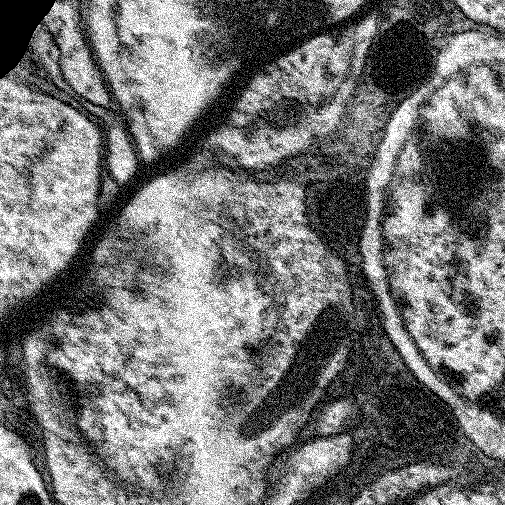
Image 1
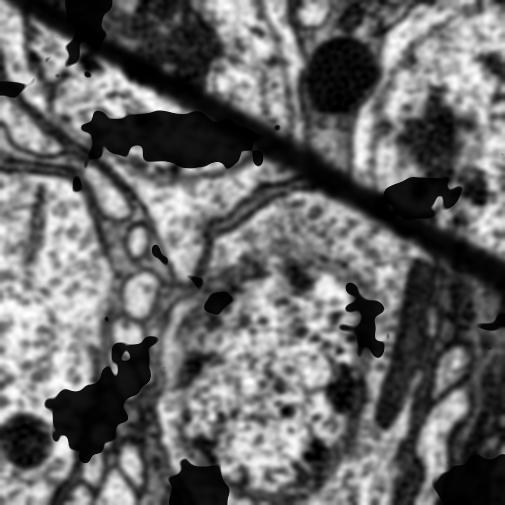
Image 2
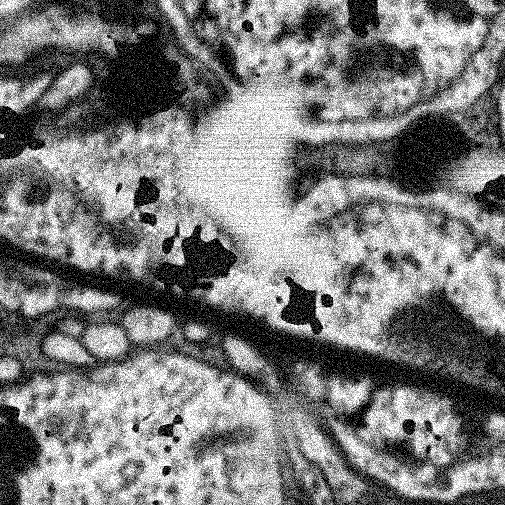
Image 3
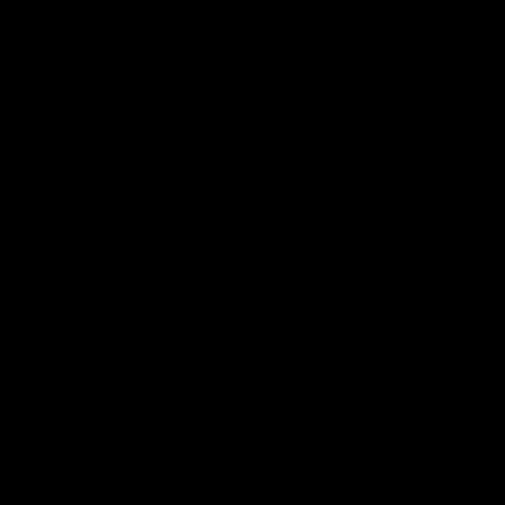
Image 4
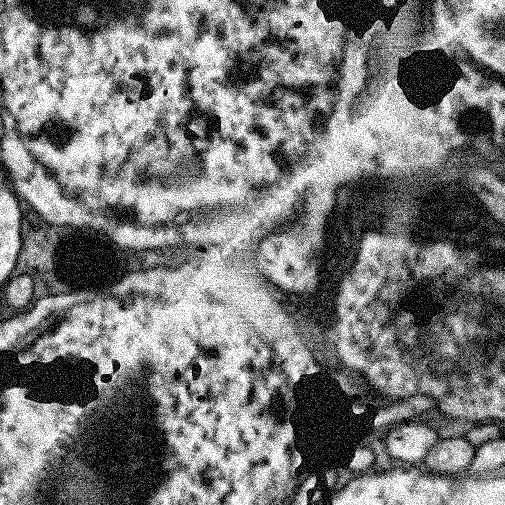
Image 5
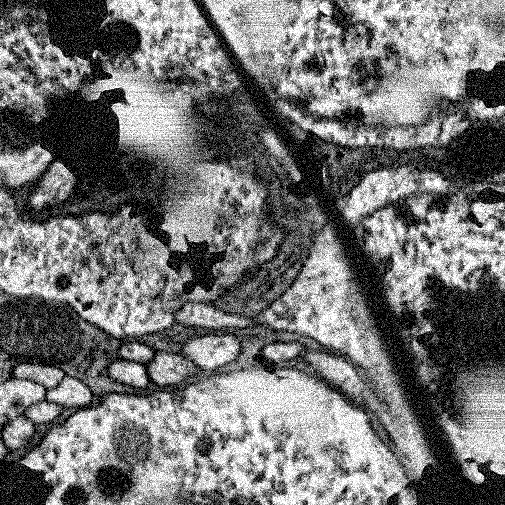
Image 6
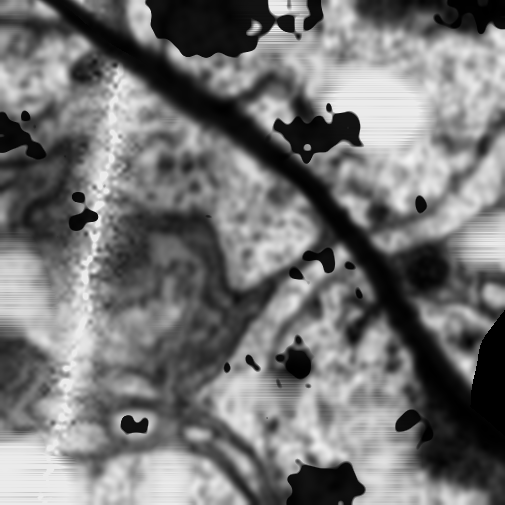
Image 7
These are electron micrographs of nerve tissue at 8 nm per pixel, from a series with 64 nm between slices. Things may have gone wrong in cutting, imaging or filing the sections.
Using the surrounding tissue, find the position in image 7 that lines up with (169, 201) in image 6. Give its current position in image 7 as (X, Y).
(113, 265)

